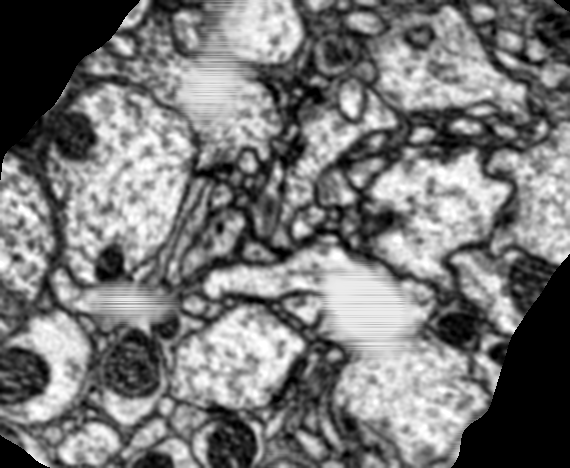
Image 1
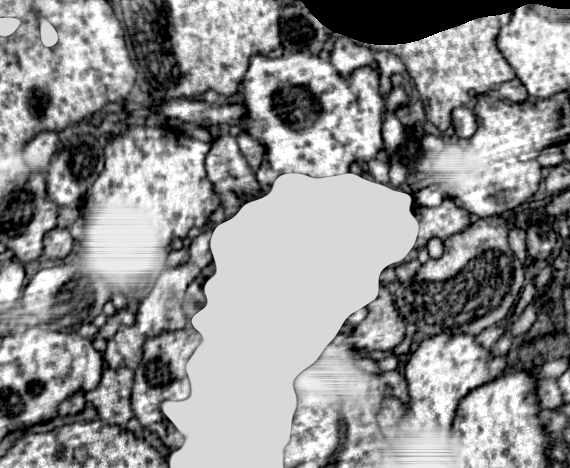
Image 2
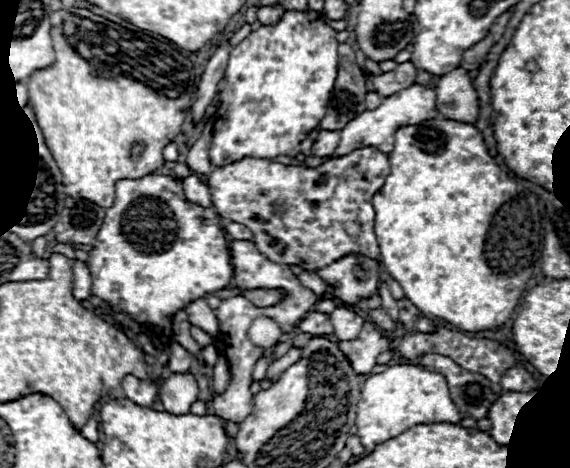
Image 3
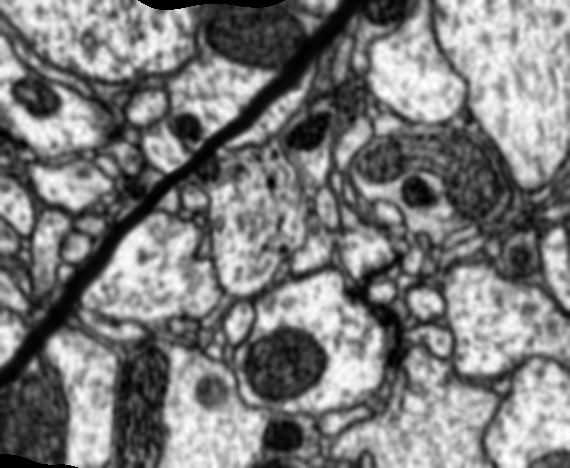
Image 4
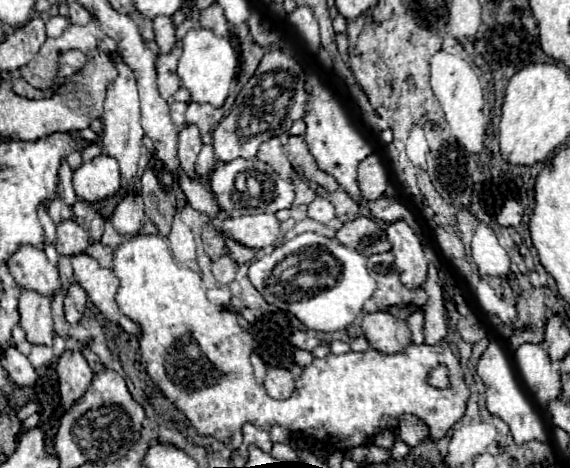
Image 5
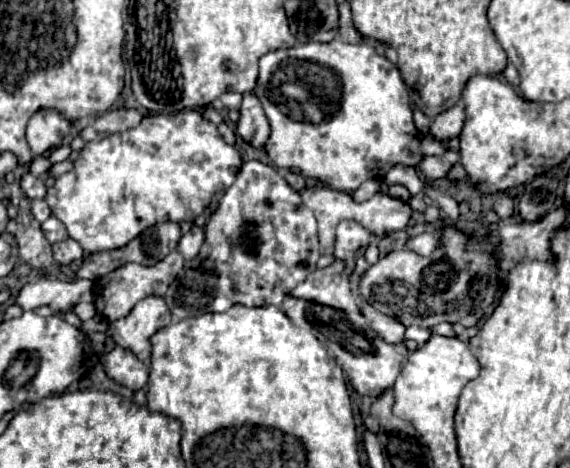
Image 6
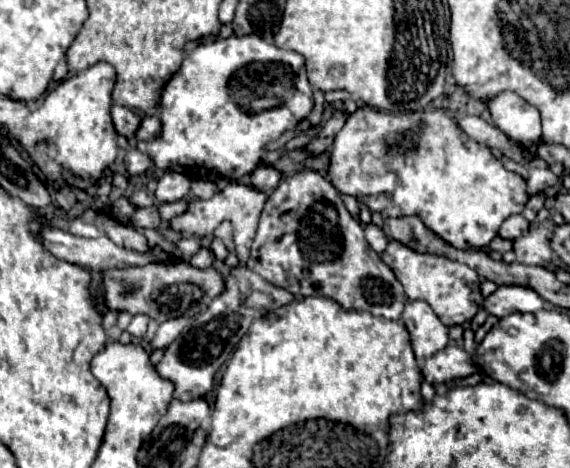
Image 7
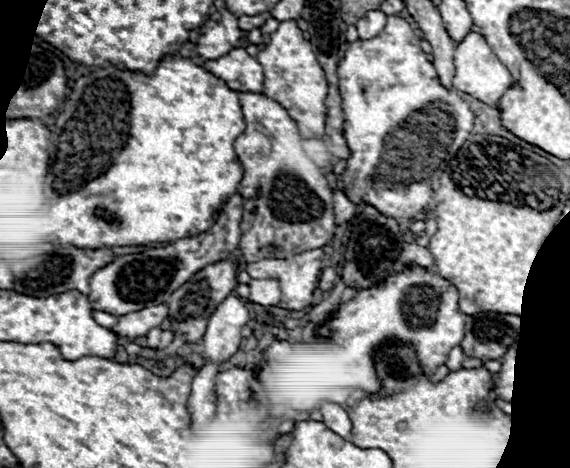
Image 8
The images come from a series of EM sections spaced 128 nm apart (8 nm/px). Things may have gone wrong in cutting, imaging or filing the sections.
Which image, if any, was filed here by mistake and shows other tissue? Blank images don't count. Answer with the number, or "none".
5

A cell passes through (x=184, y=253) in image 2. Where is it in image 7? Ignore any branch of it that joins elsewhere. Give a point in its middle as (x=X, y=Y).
(x=374, y=235)

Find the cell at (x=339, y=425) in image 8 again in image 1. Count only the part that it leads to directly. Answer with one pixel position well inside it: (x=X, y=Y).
(x=504, y=131)

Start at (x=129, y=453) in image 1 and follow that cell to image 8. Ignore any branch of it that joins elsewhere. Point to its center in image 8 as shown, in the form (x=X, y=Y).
(x=369, y=26)

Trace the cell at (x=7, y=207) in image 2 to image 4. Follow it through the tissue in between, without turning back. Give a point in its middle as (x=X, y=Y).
(x=45, y=255)

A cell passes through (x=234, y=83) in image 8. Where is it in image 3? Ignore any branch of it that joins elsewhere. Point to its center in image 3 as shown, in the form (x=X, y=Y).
(x=377, y=128)

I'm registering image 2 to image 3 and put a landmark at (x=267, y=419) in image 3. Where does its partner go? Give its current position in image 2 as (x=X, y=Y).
(x=459, y=248)

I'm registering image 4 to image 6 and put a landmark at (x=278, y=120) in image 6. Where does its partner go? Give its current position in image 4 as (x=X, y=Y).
(x=262, y=336)

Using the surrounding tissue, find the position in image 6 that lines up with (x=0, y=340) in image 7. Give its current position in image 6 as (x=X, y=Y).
(x=569, y=340)

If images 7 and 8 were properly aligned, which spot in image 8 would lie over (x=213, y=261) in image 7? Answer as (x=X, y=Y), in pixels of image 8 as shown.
(x=234, y=293)

